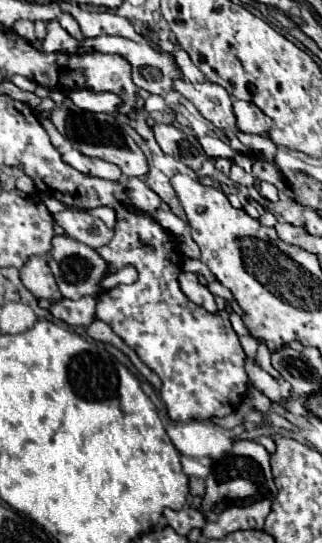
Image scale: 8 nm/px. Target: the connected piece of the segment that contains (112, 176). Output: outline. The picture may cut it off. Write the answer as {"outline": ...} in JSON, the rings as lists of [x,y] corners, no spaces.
{"outline":[[[71,149],[71,151],[65,151],[61,153],[61,159],[77,169],[79,173],[83,175],[91,175],[91,177],[99,177],[99,179],[105,179],[105,181],[119,181],[123,177],[121,169],[109,161],[103,161],[103,159],[93,159],[93,157],[87,157],[87,155],[81,155],[77,149]]]}

